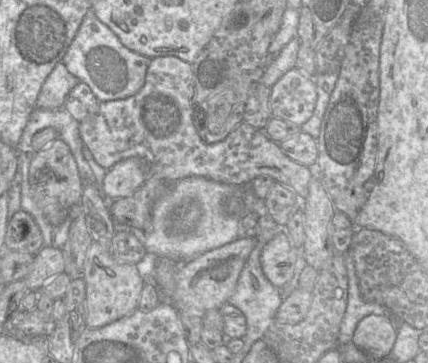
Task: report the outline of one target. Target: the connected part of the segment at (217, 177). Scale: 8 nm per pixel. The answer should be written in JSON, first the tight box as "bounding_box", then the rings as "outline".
{"bounding_box":[79,56,315,201],"outline":[[[176,56],[151,58],[142,88],[125,99],[99,102],[97,112],[79,122],[80,137],[95,161],[107,171],[121,160],[137,157],[146,164],[148,177],[158,177],[166,182],[200,176],[226,184],[244,184],[260,175],[268,175],[290,188],[301,201],[305,200],[309,182],[315,175],[314,168],[289,158],[279,143],[271,140],[263,129],[254,128],[245,121],[236,126],[224,140],[213,144],[204,143],[193,124],[193,96],[194,75],[191,64]]]}

